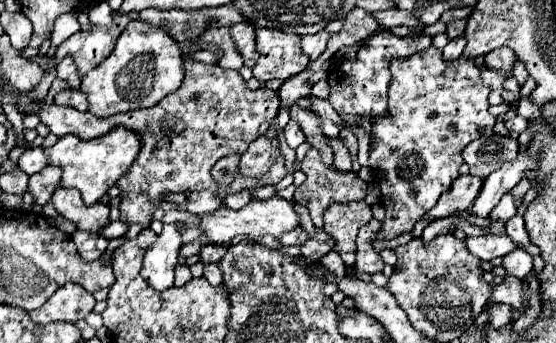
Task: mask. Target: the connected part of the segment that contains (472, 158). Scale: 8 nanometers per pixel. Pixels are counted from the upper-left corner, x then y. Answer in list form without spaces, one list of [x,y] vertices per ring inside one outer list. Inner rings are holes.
[[[487,136],[477,138],[463,150],[463,160],[469,164],[469,174],[485,178],[487,174],[495,172],[501,164],[511,162],[517,158],[519,142],[509,136]]]

